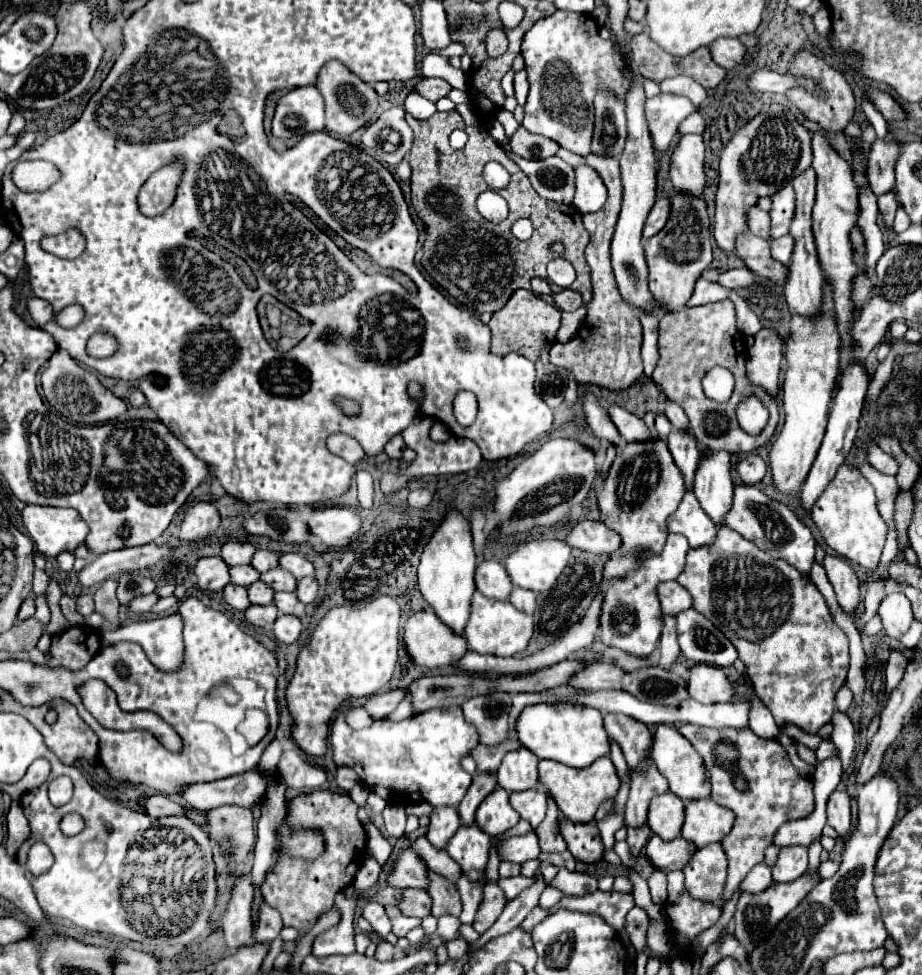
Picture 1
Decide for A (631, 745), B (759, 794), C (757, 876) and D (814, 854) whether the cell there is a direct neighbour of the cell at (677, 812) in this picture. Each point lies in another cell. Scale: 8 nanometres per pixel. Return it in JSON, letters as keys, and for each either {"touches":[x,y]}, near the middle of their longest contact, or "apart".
{"A":"apart","B":"apart","C":"apart","D":"apart"}

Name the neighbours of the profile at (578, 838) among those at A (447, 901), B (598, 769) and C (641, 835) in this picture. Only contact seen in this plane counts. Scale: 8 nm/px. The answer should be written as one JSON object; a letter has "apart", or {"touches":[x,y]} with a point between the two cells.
{"A":"apart","B":{"touches":[577,822]},"C":"apart"}

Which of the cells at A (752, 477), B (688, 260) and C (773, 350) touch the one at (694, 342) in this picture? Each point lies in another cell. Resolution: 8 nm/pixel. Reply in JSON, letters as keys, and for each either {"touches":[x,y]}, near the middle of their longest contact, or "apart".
{"A":{"touches":[748,453]},"B":{"touches":[675,311]},"C":{"touches":[751,379]}}

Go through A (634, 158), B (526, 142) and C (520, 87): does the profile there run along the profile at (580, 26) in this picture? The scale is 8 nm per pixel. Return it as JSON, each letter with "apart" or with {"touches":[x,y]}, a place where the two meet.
{"A":{"touches":[624,79]},"B":{"touches":[541,135]},"C":{"touches":[528,86]}}

